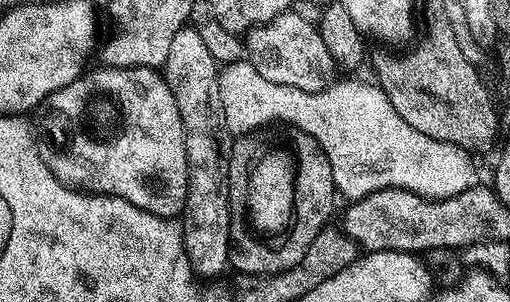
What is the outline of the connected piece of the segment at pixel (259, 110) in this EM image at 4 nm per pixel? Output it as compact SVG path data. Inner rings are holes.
M242 60L228 63L221 70L221 79L217 85L220 113L224 114L230 131L234 135L248 135L257 132L260 126L269 126L272 122L289 124L298 133L314 140L323 148L331 163L332 179L335 180L338 193L346 201L357 201L371 192L384 189L400 189L415 192L424 198L450 198L478 185L476 161L472 161L470 151L445 141L432 140L411 128L399 112L392 107L386 93L376 83L345 80L319 93L309 93L301 88L291 88L283 84L271 84L263 80L252 62Z

